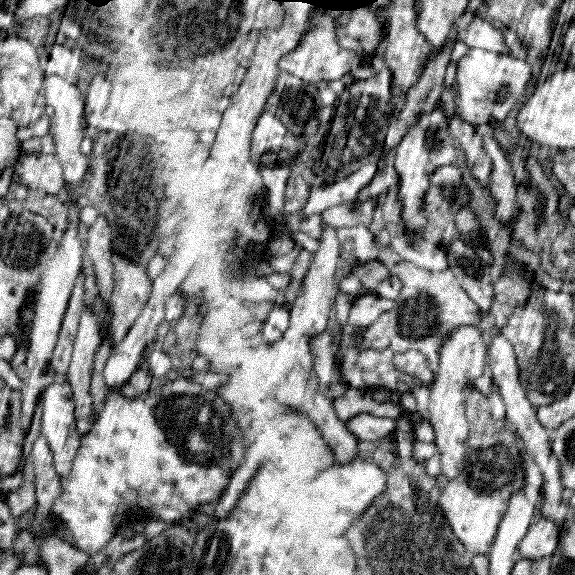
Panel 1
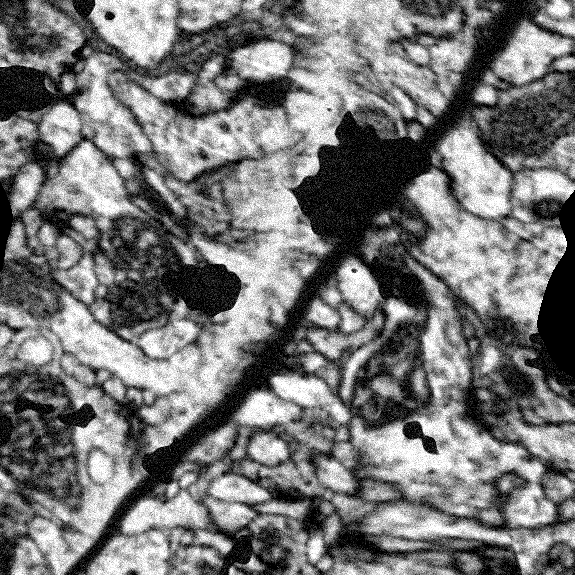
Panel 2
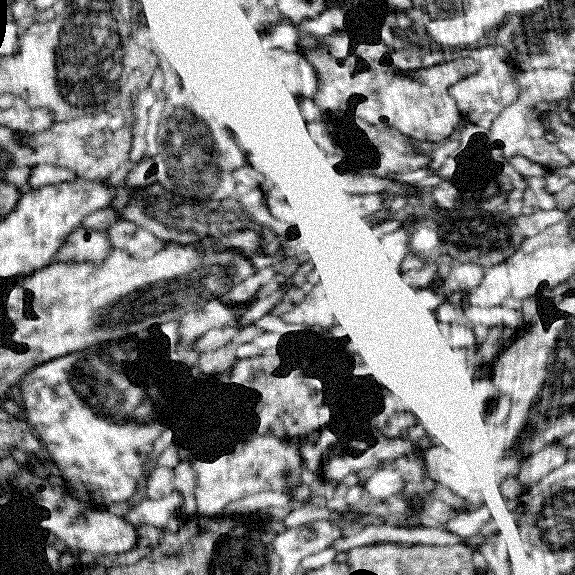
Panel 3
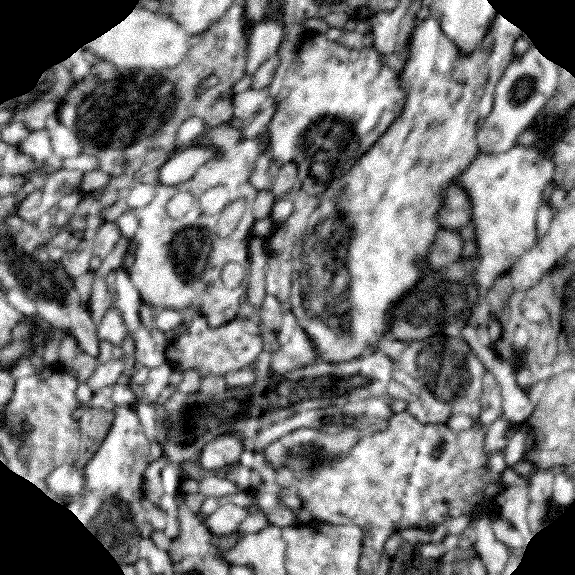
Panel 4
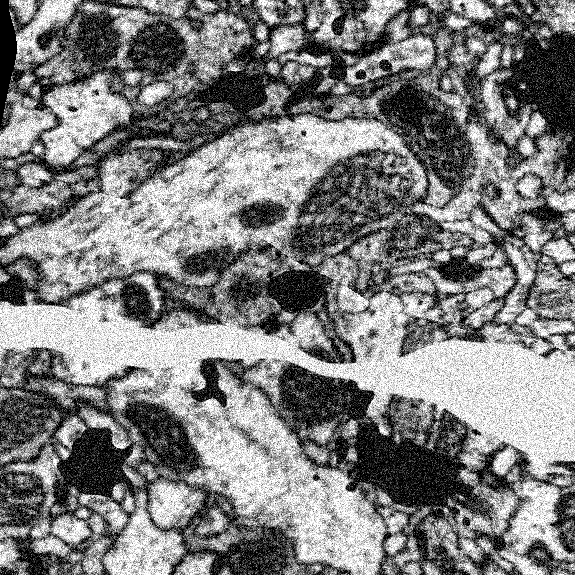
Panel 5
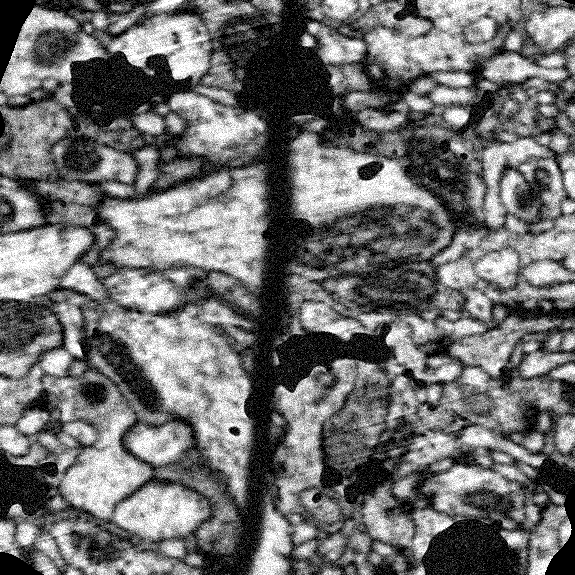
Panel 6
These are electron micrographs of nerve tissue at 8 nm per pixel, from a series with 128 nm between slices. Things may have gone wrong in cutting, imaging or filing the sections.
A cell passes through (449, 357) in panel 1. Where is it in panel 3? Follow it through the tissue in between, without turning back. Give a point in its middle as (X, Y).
(67, 149)

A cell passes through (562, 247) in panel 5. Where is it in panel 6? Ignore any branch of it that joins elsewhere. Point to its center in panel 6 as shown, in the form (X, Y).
(538, 364)

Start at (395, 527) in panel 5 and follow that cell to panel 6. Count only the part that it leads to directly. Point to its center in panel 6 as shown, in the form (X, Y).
(305, 532)

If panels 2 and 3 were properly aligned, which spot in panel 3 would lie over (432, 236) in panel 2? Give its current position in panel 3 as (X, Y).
(68, 328)

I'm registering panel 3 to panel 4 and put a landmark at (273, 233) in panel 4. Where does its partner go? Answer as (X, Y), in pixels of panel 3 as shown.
(231, 323)

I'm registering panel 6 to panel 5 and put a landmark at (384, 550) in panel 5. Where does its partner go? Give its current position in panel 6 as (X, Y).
(274, 553)

